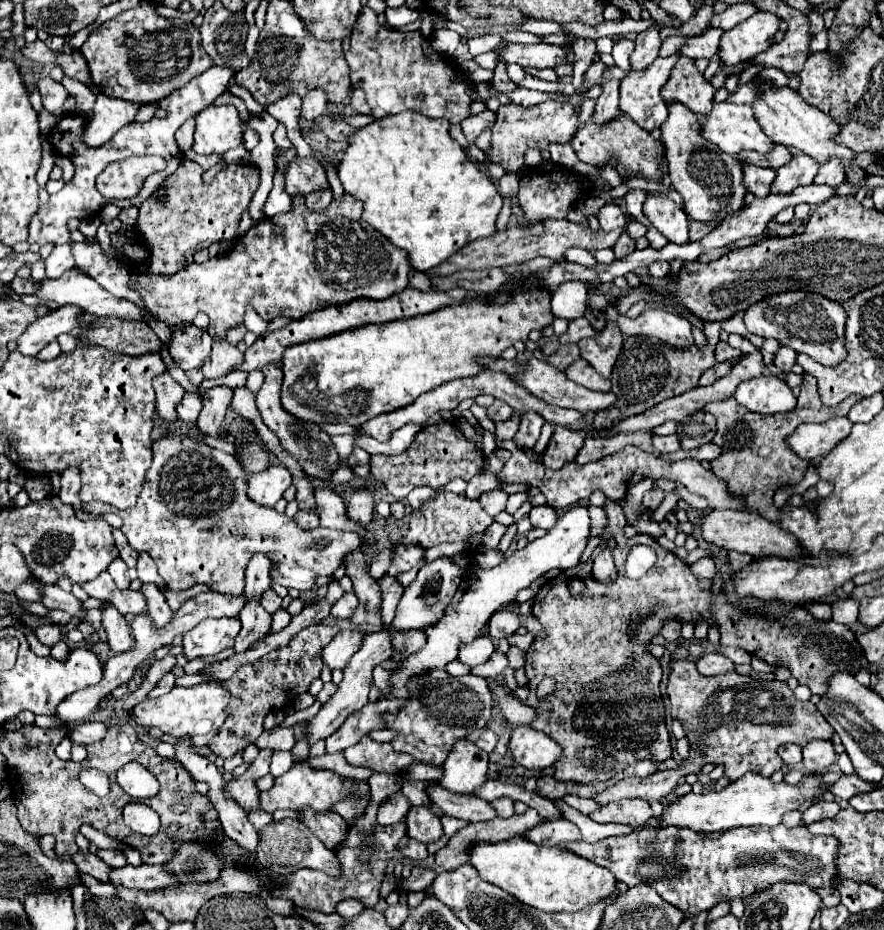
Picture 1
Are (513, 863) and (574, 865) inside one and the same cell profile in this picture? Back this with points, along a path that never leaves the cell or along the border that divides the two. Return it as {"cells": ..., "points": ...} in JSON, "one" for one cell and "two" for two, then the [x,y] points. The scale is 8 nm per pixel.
{"cells":"one","points":[[517,858]]}

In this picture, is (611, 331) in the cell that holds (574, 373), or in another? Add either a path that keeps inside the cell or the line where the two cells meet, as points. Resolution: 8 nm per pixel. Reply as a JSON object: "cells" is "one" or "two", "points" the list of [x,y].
{"cells":"two","points":[[580,358],[585,359],[595,371],[599,372],[599,375],[610,378]]}

